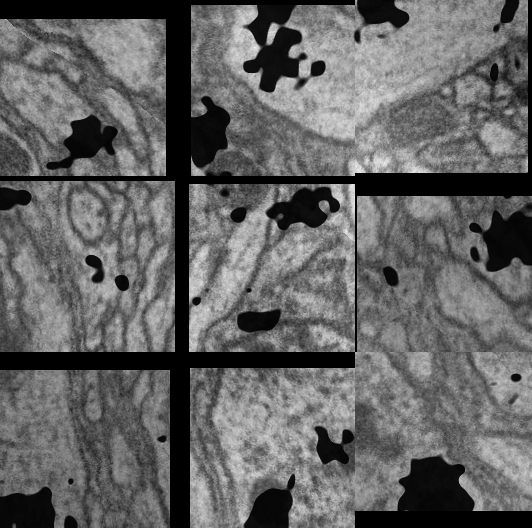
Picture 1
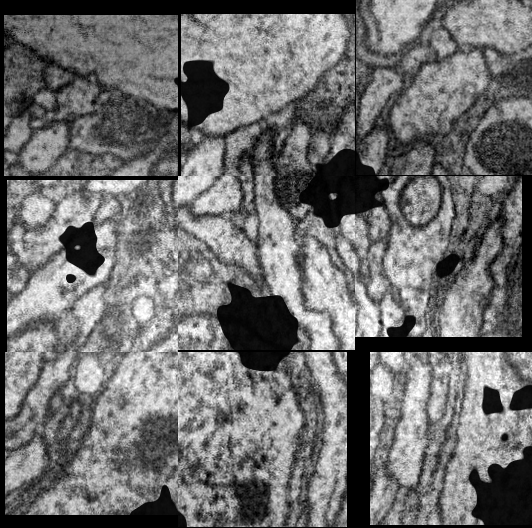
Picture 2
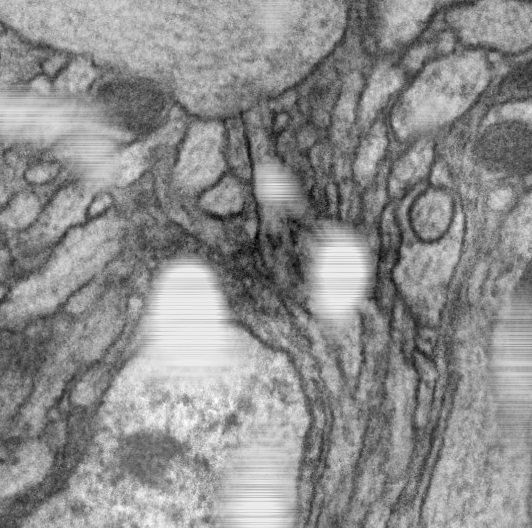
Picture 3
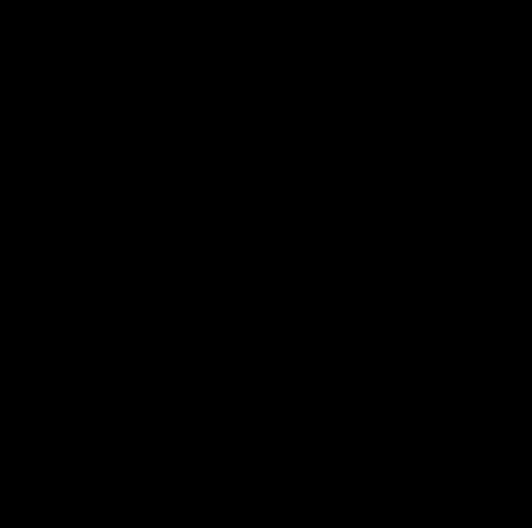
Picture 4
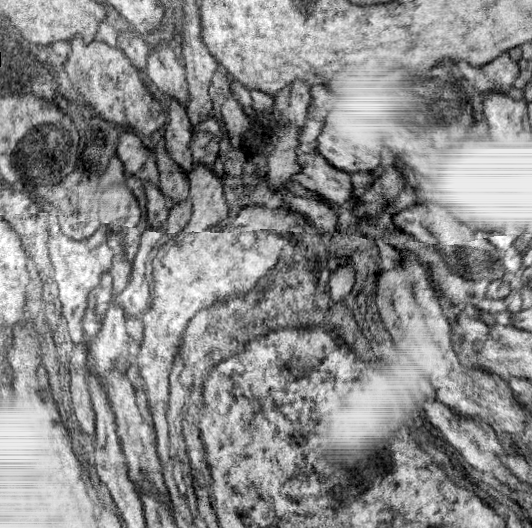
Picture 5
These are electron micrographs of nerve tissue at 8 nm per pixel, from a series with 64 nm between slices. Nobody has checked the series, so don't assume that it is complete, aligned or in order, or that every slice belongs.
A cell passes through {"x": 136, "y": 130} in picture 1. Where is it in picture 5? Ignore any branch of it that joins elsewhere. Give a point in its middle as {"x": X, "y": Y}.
{"x": 164, "y": 71}

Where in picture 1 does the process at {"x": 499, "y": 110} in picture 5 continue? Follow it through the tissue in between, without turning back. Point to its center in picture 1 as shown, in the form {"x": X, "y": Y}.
{"x": 503, "y": 141}

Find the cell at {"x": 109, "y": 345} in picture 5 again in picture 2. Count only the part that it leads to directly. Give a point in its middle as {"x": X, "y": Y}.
{"x": 406, "y": 456}

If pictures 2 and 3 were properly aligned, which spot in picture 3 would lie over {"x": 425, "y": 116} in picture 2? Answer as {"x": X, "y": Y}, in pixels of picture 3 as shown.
{"x": 424, "y": 118}

